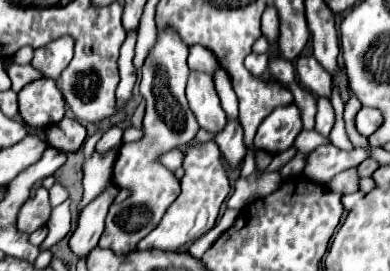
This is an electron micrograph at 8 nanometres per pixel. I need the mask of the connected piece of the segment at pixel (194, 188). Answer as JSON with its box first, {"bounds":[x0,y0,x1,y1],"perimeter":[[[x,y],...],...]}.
{"bounds":[137,141,229,251],"perimeter":[[[215,141],[189,143],[185,149],[183,169],[185,169],[185,175],[181,177],[179,197],[169,205],[161,223],[145,239],[139,241],[137,249],[155,247],[161,251],[179,251],[189,241],[193,243],[195,239],[205,235],[215,225],[215,219],[219,215],[219,207],[225,201],[225,197],[229,195],[229,179],[227,179],[221,149],[217,147]]]}

